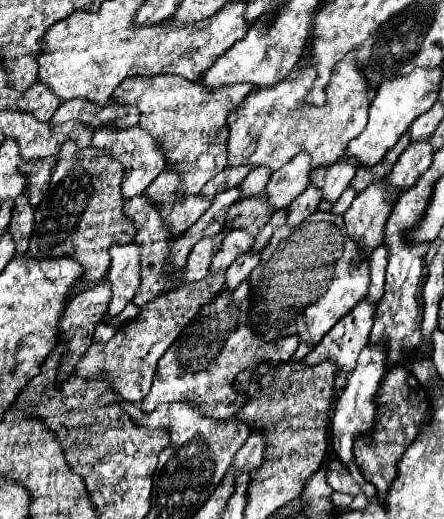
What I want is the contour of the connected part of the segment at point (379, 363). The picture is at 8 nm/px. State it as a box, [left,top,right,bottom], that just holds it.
[329,344,387,494]

